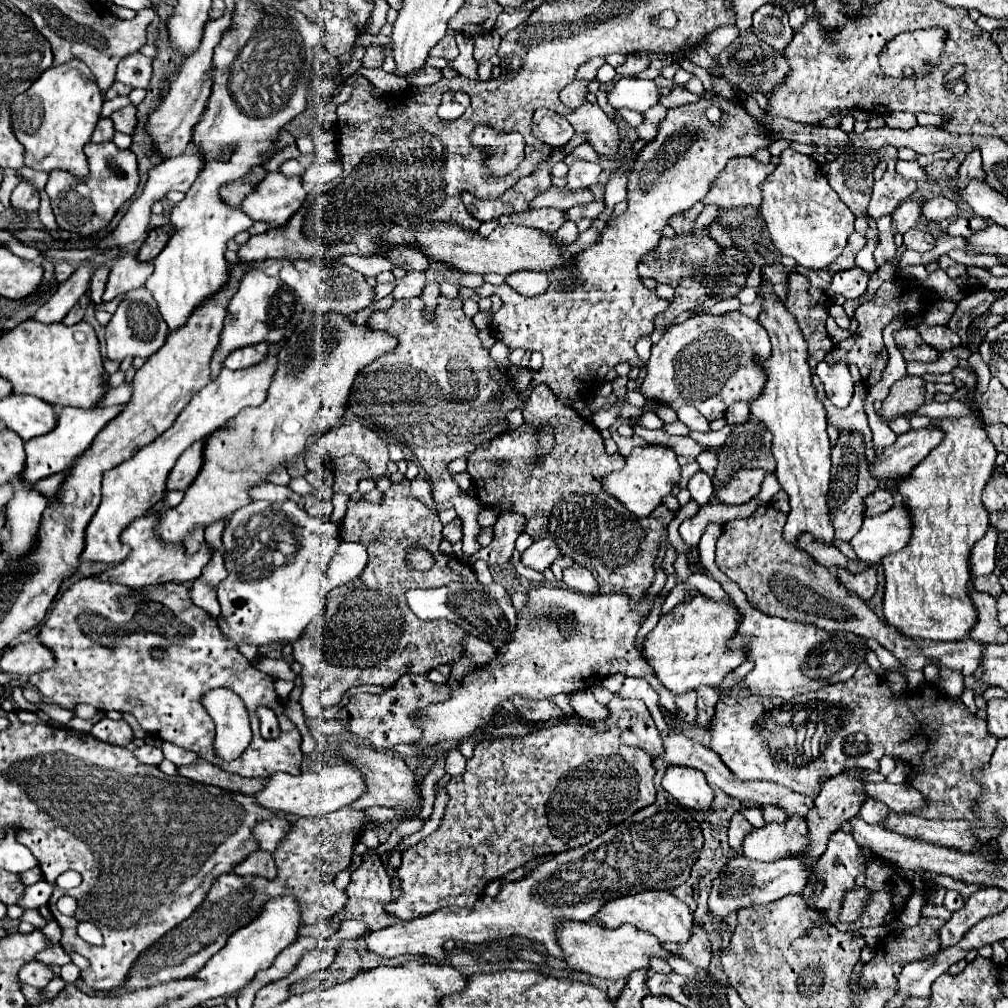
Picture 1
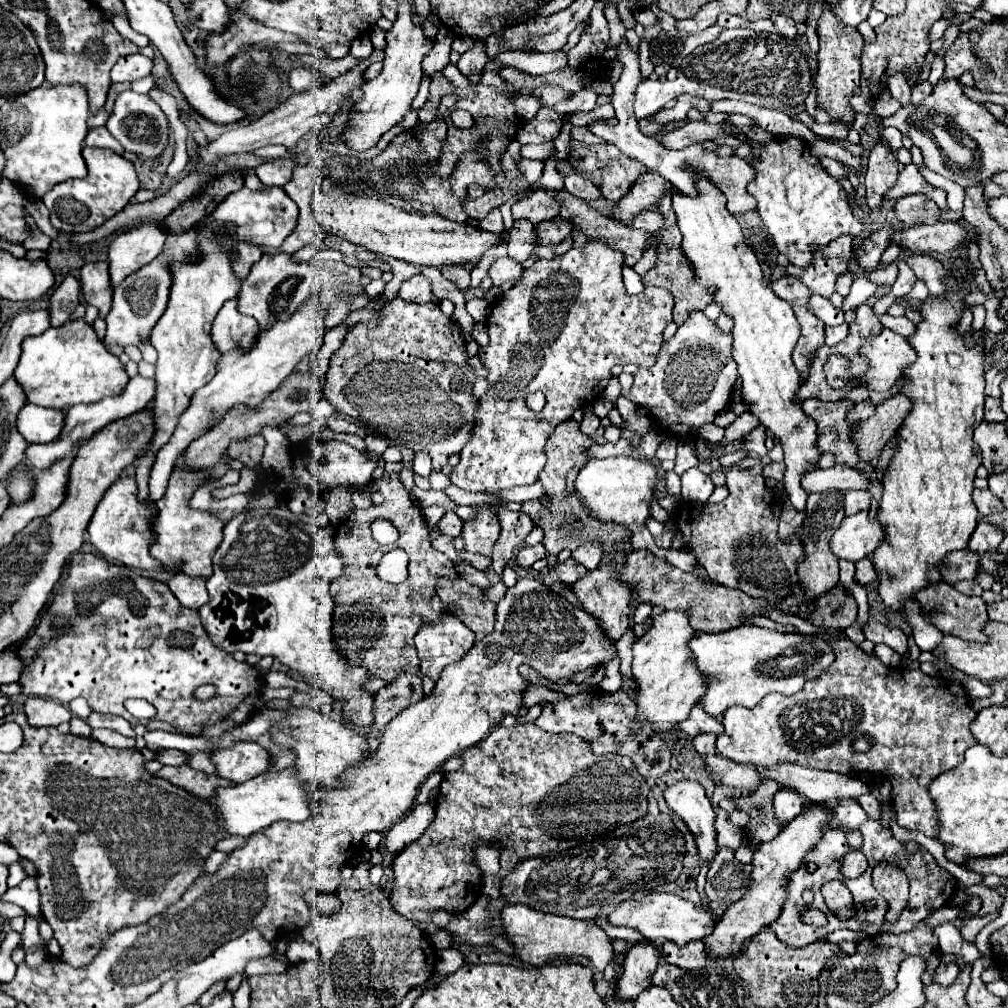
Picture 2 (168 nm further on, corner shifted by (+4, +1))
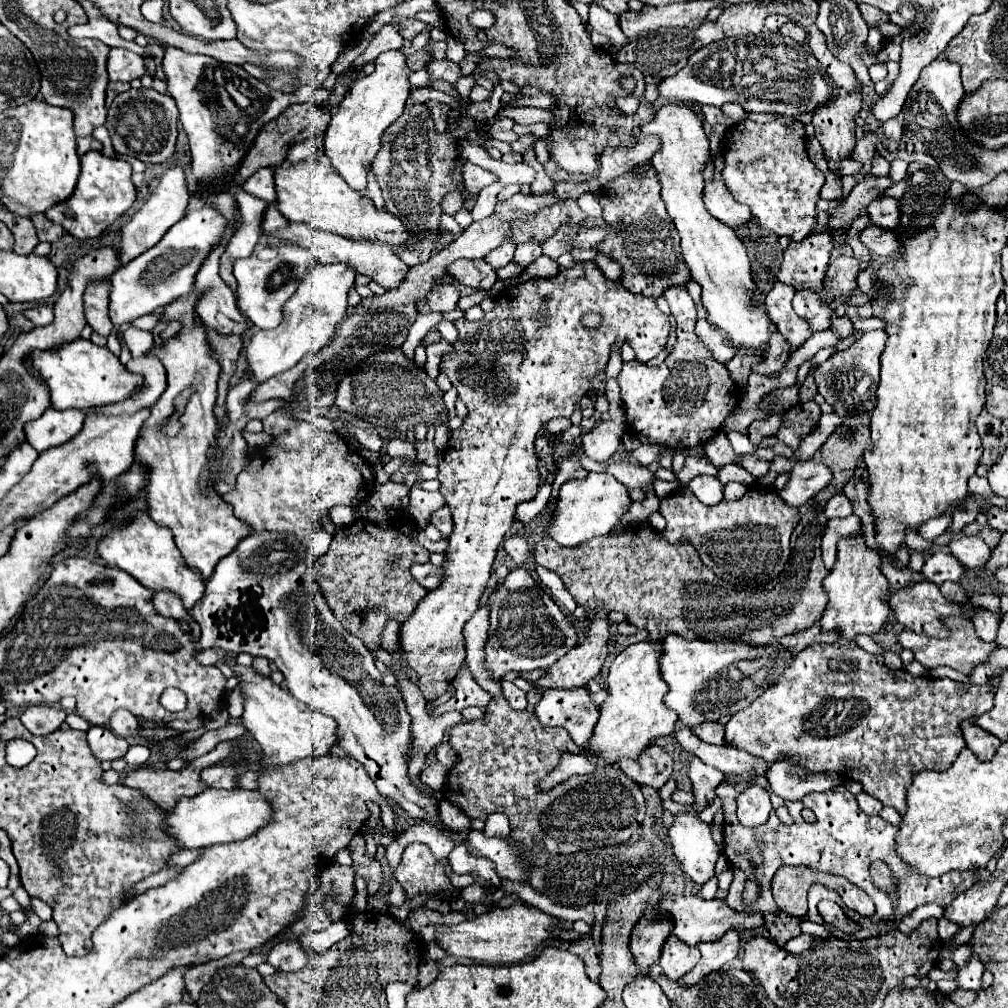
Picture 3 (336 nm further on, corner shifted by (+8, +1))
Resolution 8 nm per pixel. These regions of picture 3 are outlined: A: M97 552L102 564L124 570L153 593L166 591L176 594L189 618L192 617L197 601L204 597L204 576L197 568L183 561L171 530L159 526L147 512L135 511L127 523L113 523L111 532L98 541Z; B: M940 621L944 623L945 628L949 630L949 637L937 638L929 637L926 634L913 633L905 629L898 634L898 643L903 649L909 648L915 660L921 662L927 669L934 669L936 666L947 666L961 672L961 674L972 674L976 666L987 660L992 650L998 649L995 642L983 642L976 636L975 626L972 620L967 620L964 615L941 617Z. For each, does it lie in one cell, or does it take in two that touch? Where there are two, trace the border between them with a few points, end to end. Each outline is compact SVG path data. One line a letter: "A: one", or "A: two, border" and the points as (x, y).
A: one
B: one

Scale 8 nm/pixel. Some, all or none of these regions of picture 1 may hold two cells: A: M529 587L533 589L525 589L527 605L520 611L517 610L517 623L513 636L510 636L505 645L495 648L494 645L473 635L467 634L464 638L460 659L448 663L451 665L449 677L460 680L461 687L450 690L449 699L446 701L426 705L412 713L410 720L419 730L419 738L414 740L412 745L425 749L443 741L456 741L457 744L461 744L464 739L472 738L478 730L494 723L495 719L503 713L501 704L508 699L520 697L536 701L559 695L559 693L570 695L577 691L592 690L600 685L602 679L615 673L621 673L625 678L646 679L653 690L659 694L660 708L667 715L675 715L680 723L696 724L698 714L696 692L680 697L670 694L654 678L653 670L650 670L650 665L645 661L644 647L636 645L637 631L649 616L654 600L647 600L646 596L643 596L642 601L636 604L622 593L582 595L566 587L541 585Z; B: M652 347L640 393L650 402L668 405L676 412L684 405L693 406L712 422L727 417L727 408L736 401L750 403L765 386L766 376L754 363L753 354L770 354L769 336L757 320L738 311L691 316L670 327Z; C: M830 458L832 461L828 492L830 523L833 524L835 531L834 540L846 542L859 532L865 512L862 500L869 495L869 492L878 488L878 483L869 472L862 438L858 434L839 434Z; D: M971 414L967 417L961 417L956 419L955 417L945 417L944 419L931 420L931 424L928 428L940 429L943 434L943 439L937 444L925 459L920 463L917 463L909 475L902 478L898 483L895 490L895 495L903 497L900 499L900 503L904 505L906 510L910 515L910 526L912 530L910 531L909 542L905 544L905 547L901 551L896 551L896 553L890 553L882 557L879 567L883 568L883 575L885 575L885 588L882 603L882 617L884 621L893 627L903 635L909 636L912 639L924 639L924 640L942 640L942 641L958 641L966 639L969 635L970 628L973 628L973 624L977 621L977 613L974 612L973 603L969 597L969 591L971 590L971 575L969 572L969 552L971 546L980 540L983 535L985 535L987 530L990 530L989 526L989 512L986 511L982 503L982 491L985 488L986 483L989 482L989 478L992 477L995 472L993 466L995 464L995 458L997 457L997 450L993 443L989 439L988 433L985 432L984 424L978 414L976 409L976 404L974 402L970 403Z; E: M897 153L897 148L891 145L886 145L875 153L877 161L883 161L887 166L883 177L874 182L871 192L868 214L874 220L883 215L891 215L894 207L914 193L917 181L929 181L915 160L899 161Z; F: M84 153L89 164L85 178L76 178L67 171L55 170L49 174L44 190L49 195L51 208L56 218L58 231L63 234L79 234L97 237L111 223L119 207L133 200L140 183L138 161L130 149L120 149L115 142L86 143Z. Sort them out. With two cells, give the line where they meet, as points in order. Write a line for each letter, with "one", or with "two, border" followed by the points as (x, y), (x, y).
A: two, border (496, 648), (492, 658), (487, 662), (472, 667), (460, 680)
B: one
C: one
D: one
E: two, border (899, 161), (896, 164), (897, 171), (915, 182)
F: one

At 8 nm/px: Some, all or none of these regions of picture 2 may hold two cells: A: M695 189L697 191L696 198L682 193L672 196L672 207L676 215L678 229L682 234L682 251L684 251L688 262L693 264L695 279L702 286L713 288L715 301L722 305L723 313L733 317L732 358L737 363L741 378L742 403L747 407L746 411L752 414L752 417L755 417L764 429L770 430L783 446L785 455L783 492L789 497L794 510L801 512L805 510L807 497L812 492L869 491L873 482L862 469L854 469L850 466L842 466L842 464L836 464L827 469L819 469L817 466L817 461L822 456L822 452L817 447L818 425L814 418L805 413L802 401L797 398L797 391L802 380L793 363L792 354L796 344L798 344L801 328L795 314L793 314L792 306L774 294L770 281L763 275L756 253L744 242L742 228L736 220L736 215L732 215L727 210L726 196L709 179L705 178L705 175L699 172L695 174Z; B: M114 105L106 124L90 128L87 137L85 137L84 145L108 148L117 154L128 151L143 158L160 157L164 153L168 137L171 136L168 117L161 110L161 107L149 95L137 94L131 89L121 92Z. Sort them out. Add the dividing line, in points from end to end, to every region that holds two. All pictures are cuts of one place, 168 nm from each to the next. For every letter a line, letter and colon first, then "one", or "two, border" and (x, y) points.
A: two, border (818, 469), (810, 470), (800, 480), (801, 486), (809, 493)
B: two, border (104, 124), (107, 131), (124, 150)

